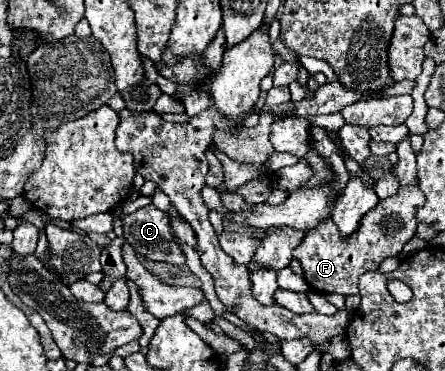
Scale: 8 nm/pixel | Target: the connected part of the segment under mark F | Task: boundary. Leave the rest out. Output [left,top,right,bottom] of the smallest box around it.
[294,138,424,296]

